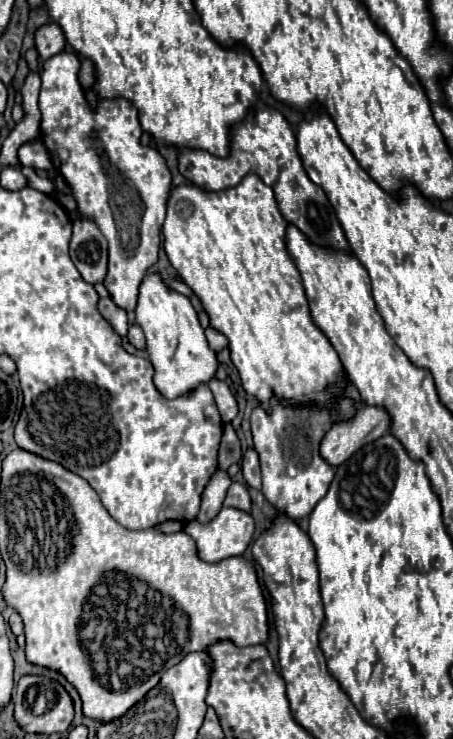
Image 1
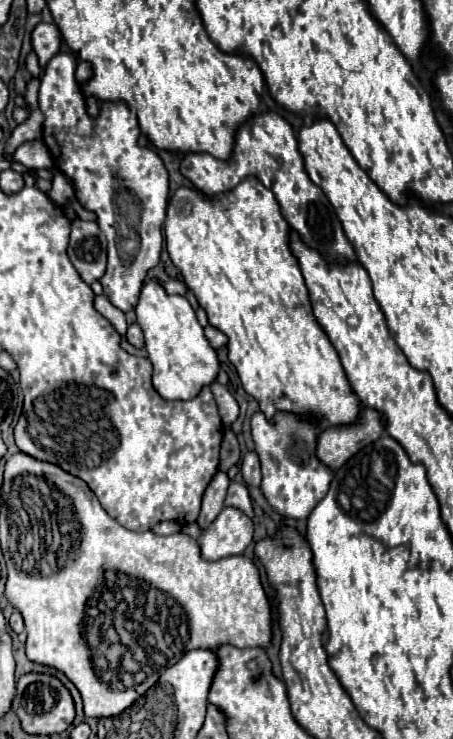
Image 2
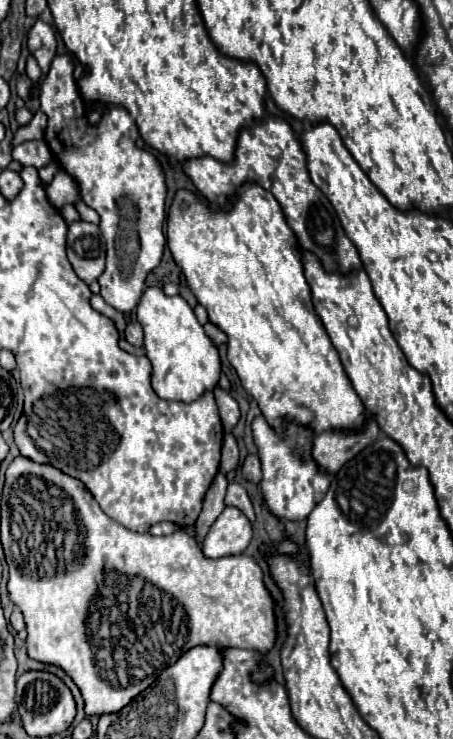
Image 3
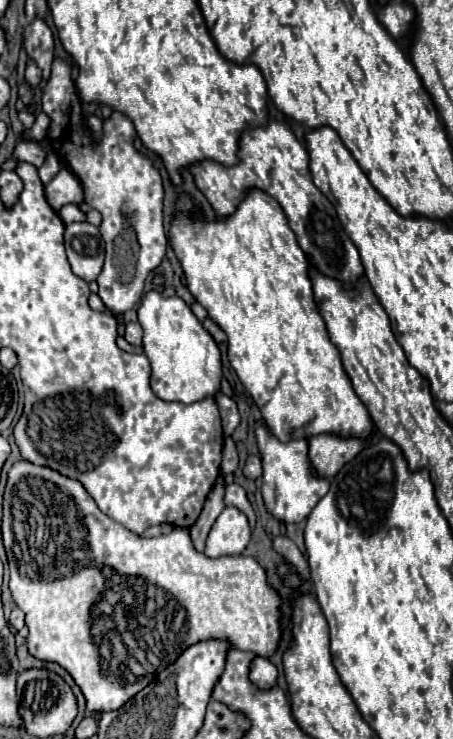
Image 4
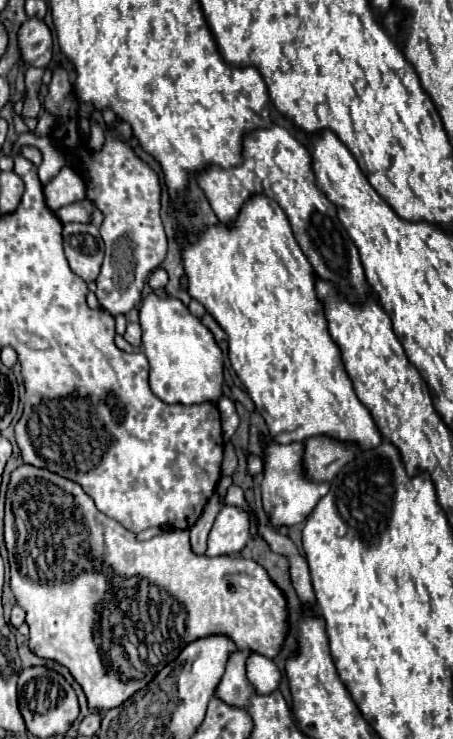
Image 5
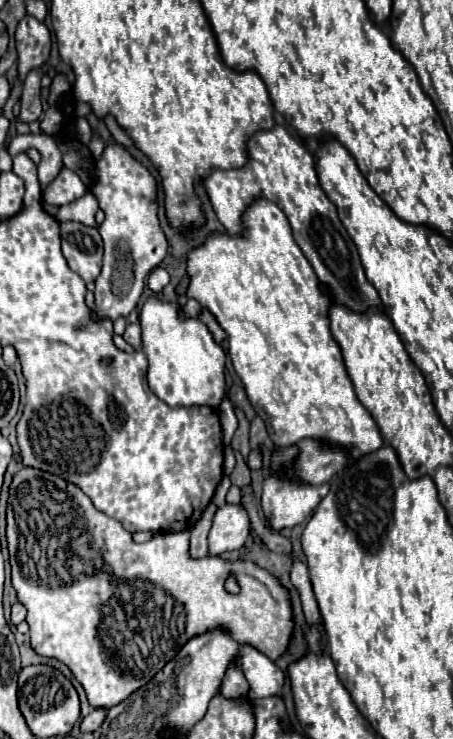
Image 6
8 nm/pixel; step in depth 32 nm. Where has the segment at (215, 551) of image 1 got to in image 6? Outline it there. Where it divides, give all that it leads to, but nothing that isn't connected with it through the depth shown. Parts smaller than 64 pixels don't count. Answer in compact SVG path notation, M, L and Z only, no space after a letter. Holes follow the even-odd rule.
M224 504L218 508L210 534L208 534L208 554L218 556L222 552L240 550L250 534L250 518L244 506Z

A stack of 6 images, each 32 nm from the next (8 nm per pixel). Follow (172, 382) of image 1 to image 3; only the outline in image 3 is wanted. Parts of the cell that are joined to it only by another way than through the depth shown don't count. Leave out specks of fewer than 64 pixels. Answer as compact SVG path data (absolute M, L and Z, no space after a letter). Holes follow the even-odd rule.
M148 286L140 298L140 304L136 308L138 322L144 330L144 348L146 356L152 362L152 388L154 392L164 400L184 400L192 402L202 392L214 390L220 378L220 356L214 348L212 340L204 334L204 328L194 316L194 310L188 306L188 302L182 296L166 296L160 286Z

